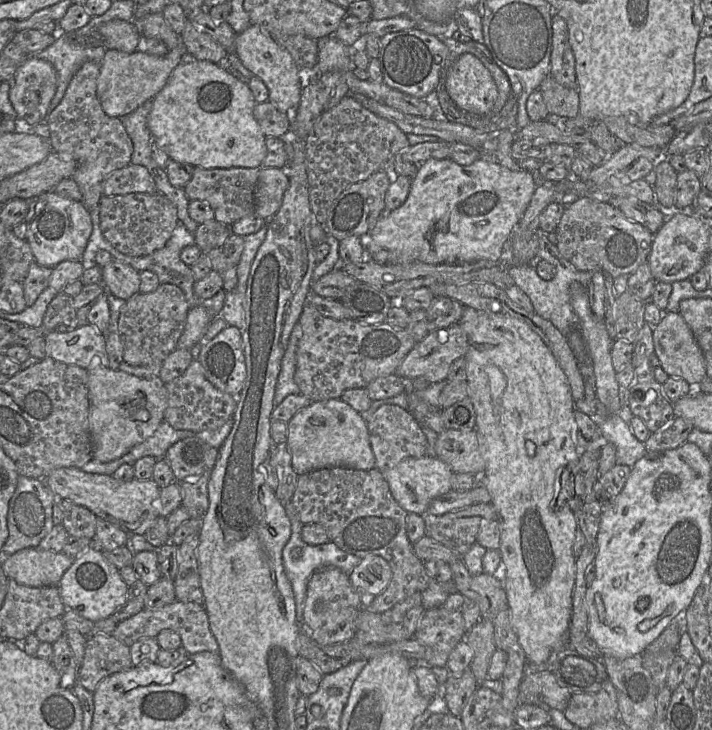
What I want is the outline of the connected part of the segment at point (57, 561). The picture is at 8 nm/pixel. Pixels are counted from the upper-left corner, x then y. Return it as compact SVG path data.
M24 548L12 556L3 557L1 566L9 579L28 587L57 586L75 558L42 550Z

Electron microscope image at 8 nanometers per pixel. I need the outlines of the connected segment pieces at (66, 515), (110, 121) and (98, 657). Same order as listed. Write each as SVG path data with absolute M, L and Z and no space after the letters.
M58 499L63 512L62 525L69 536L94 539L97 516L89 509L66 499Z
M85 62L71 79L60 104L49 114L47 125L52 150L68 154L76 162L72 179L82 194L81 203L90 212L103 196L103 182L112 172L131 163L134 151L122 120L108 116L97 97L97 81L101 62Z
M112 635L88 637L78 683L93 693L107 676L132 667L130 647Z

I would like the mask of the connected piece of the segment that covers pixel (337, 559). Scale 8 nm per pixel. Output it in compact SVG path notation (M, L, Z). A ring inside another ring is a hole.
M291 501L283 504L285 513L291 524L291 534L288 542L283 548L282 551L282 561L284 570L288 580L291 583L292 591L295 600L295 612L297 622L302 625L303 614L304 614L304 606L305 606L305 598L307 592L307 585L311 576L318 570L328 568L328 567L336 567L343 571L345 574L349 575L351 571L360 563L361 559L353 554L347 553L341 550L337 545L333 542L328 542L321 545L309 545L306 544L301 537L301 531L304 524L297 517ZM294 548L300 548L302 555L299 559L293 559L291 556L291 552Z

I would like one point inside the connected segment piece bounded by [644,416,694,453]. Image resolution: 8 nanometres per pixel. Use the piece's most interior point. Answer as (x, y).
(672, 435)

